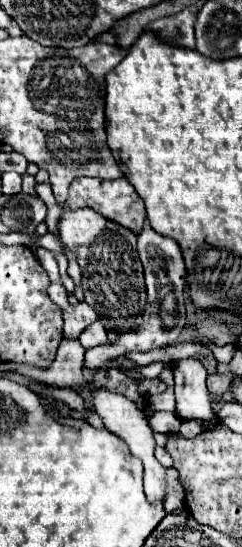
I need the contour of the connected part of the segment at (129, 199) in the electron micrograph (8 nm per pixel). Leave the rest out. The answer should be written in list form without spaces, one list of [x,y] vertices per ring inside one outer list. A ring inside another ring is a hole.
[[[76,178],[70,186],[70,196],[66,200],[70,208],[78,206],[94,206],[102,216],[112,218],[114,222],[130,228],[134,234],[140,234],[142,224],[146,220],[146,210],[142,198],[136,194],[136,190],[130,186],[126,178],[120,180],[100,180],[100,178]]]

